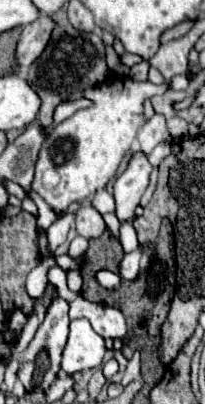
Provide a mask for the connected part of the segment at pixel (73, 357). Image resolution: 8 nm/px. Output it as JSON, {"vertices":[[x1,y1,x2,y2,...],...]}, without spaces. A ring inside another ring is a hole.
{"vertices":[[75,319,69,325,69,341,63,351,61,369,69,375,99,367,105,357,103,337,97,335,87,319]]}

